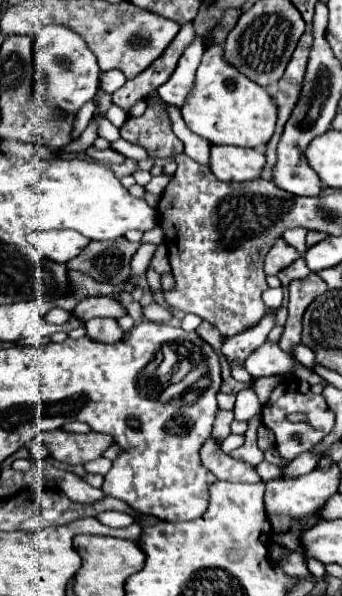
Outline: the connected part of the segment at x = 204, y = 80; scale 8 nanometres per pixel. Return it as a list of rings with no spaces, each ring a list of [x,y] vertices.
[[[209,43],[203,53],[203,61],[197,69],[197,81],[193,97],[187,99],[181,109],[187,127],[207,139],[211,145],[237,145],[257,147],[265,145],[275,133],[277,105],[265,91],[265,87],[253,83],[237,67],[225,61],[225,49],[221,43]]]

